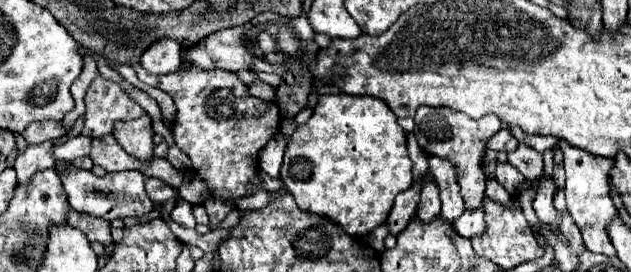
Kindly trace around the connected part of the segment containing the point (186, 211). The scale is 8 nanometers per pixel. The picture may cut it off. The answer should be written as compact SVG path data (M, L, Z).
M182 198L176 200L176 206L172 208L170 218L184 228L194 228L196 226L196 220L194 220L194 214L192 214L192 204L182 200Z

